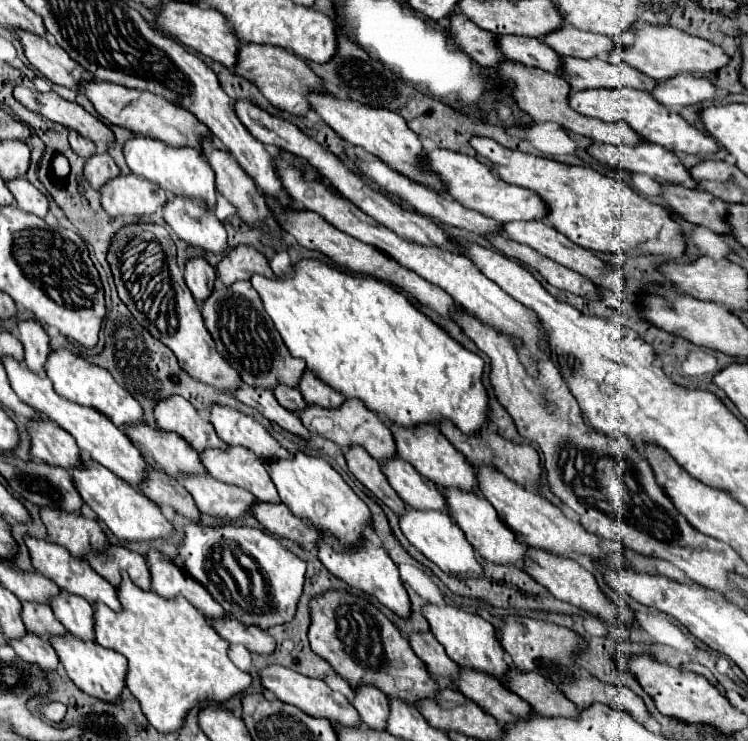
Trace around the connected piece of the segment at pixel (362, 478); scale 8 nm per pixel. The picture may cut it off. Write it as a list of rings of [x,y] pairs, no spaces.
[[[352,447],[348,449],[348,453],[344,453],[346,461],[348,461],[348,469],[352,471],[352,475],[364,485],[368,487],[384,505],[388,505],[398,517],[402,517],[402,513],[406,513],[406,503],[398,497],[398,493],[390,487],[390,483],[386,481],[386,475],[382,473],[380,463],[370,457],[366,453],[366,449],[362,447]]]

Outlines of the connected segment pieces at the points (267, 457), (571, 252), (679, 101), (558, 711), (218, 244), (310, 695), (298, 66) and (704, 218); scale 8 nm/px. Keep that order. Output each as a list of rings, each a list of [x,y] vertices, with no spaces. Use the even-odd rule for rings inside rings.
[[[212,405],[210,423],[226,445],[246,447],[262,461],[278,461],[292,457],[258,421],[254,421],[250,415],[238,413],[236,409]]]
[[[512,221],[510,225],[502,225],[502,227],[504,227],[504,233],[506,233],[510,239],[514,239],[514,241],[518,241],[518,243],[524,243],[524,245],[530,245],[532,249],[540,251],[542,255],[546,255],[546,257],[550,257],[550,259],[554,259],[554,261],[558,261],[558,263],[562,263],[562,265],[568,265],[570,269],[574,269],[574,271],[578,271],[580,275],[592,279],[594,283],[598,283],[598,285],[602,285],[602,287],[608,287],[608,289],[612,289],[612,291],[622,291],[622,289],[624,289],[624,277],[622,277],[620,273],[608,269],[608,267],[602,263],[602,259],[598,259],[596,255],[592,255],[588,249],[582,249],[582,247],[570,243],[560,231],[556,231],[554,227],[546,225],[544,221]]]
[[[682,73],[682,77],[672,77],[670,81],[658,81],[658,85],[650,91],[650,95],[666,105],[666,109],[680,111],[684,105],[712,101],[716,97],[716,89],[708,79]]]
[[[512,667],[506,687],[528,701],[540,715],[568,719],[580,717],[580,709],[558,689],[558,685],[546,681],[546,677],[542,677],[540,673],[520,673]]]
[[[170,197],[164,205],[164,221],[190,247],[214,255],[228,251],[224,225],[212,213],[206,213],[198,201]]]
[[[280,665],[266,667],[260,675],[262,675],[262,685],[268,687],[268,691],[272,691],[280,701],[290,703],[308,715],[326,717],[334,725],[362,725],[362,719],[358,717],[358,711],[354,709],[354,705],[350,705],[350,701],[340,691],[330,689],[322,679],[306,677],[302,673],[296,673],[292,669],[280,667]]]
[[[256,43],[240,45],[238,65],[234,67],[234,71],[238,77],[254,83],[274,107],[288,111],[292,115],[306,115],[310,111],[310,103],[306,101],[304,95],[308,91],[324,89],[320,77],[316,77],[312,69],[300,57],[280,47],[272,47],[272,45],[256,45]]]
[[[662,185],[660,197],[684,221],[702,225],[720,235],[730,233],[730,227],[726,225],[726,203],[718,197],[702,189],[686,189],[678,185]]]

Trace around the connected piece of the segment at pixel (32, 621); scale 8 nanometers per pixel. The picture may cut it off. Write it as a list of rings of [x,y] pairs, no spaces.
[[[22,603],[22,621],[26,625],[26,631],[38,637],[62,637],[68,633],[48,605]]]

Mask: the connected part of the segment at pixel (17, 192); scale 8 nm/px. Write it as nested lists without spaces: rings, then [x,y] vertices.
[[[16,179],[16,181],[10,181],[8,183],[8,189],[10,193],[14,195],[14,199],[18,201],[18,207],[22,211],[28,211],[28,213],[34,213],[36,217],[46,217],[46,213],[50,211],[50,205],[48,205],[48,199],[46,195],[42,195],[28,179]]]

